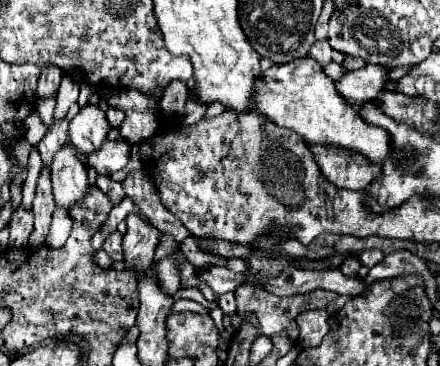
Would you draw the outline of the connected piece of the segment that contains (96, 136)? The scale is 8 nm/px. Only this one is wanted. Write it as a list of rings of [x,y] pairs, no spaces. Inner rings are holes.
[[[88,104],[70,120],[68,136],[76,152],[88,158],[88,154],[100,150],[100,146],[108,136],[108,130],[110,130],[110,124],[106,120],[104,110]]]

